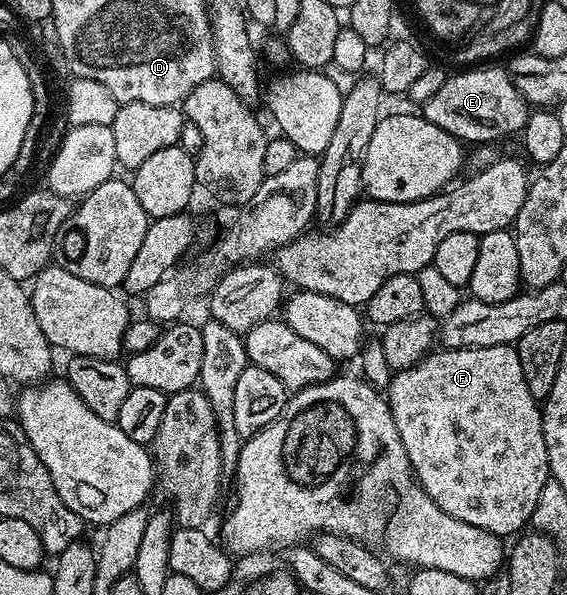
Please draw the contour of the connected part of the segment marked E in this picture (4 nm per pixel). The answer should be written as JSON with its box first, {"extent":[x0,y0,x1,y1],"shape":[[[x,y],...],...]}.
{"extent":[420,63,531,143],"shape":[[[482,63],[451,72],[440,91],[420,105],[421,117],[463,143],[498,143],[501,137],[521,134],[530,118],[531,106],[512,83],[509,72],[494,64],[498,63]]]}

